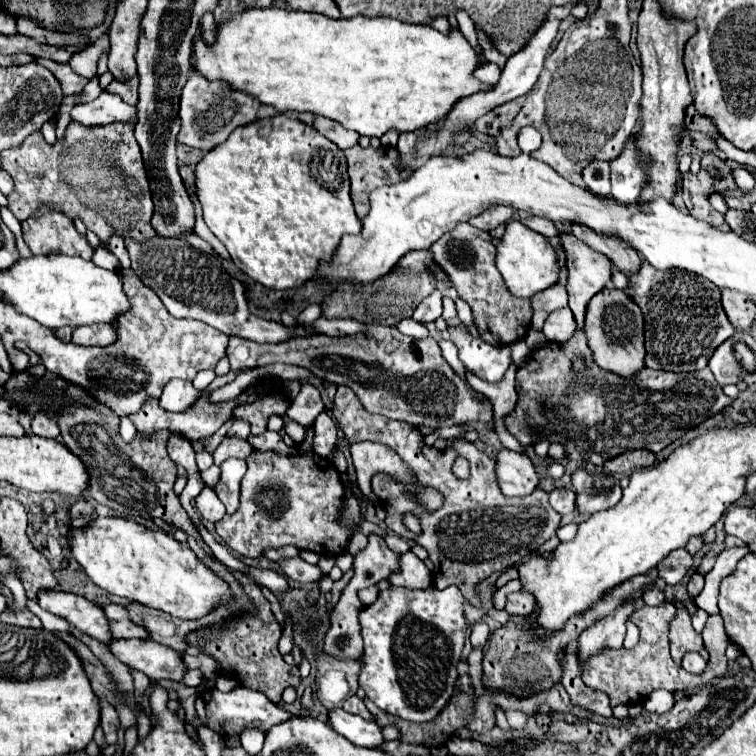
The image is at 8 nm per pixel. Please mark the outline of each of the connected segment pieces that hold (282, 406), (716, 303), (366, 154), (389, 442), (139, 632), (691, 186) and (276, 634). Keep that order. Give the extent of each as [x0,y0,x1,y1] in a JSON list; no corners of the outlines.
[[232,396,288,434],[630,262,734,372],[344,148,412,218],[332,386,562,606],[102,604,148,638],[682,154,736,232],[184,570,302,704]]

